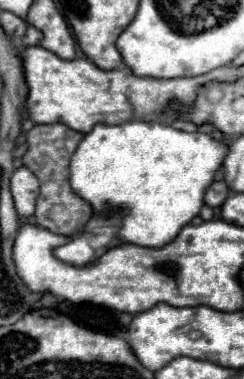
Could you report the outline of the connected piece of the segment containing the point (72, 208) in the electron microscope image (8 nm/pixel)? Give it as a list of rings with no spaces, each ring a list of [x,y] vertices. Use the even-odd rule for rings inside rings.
[[[62,123],[56,125],[34,125],[26,133],[28,151],[22,157],[22,165],[28,167],[40,181],[40,197],[36,201],[36,213],[34,223],[42,229],[48,229],[56,235],[72,235],[82,229],[82,225],[88,221],[92,209],[72,193],[68,183],[68,161],[72,153],[76,151],[76,145],[80,143],[82,135]]]

